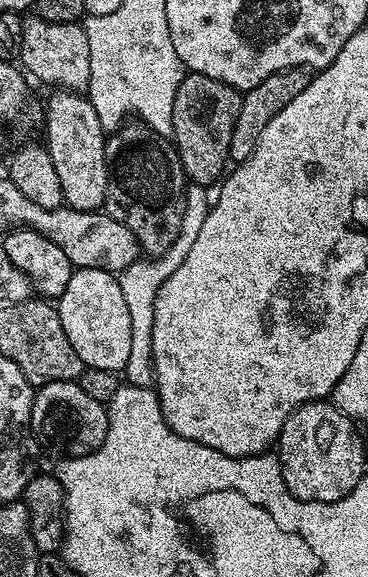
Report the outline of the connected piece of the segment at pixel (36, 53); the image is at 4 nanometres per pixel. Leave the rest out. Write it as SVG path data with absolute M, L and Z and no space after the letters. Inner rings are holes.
M32 16L24 24L18 62L29 75L32 73L38 81L52 86L48 88L84 92L90 80L90 40L86 40L86 32L80 22L50 24Z

